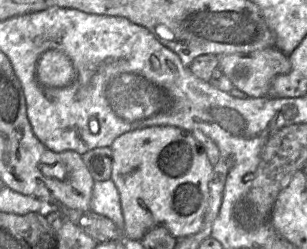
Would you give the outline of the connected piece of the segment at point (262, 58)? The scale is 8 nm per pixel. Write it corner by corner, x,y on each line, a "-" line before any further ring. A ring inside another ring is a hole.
277,47
219,56
223,75
248,98
267,97
272,80
290,71
288,56

